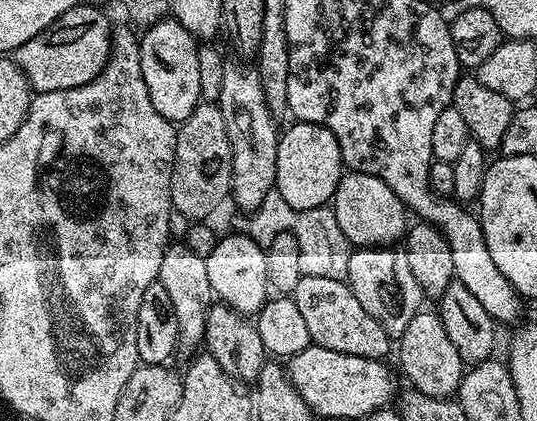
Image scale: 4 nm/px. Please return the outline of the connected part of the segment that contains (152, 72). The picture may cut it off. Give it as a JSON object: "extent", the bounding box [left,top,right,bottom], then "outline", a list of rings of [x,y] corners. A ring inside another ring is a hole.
{"extent":[139,17,201,125],"outline":[[[170,17],[157,21],[142,32],[139,40],[141,77],[145,77],[145,89],[149,89],[149,101],[153,101],[153,109],[157,109],[157,113],[161,113],[161,117],[165,117],[170,123],[176,125],[184,123],[189,117],[189,113],[193,113],[193,109],[201,101],[199,97],[201,76],[197,62],[199,48],[200,44],[195,36],[189,33],[189,29],[185,29],[185,25],[181,25],[177,20]]]}

